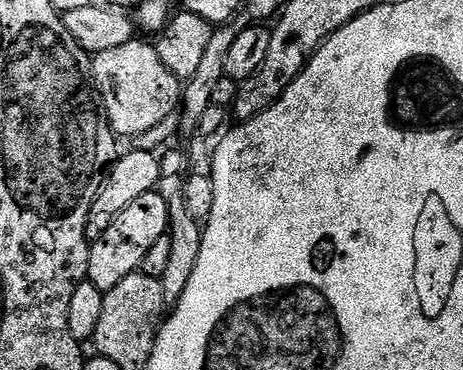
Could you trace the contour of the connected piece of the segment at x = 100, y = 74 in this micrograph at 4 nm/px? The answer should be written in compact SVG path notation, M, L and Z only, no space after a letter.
M140 39L123 43L111 51L103 51L92 58L92 78L99 100L109 116L109 126L121 139L138 137L143 131L163 123L163 119L178 112L183 96L182 78L176 77L163 65L156 48Z

